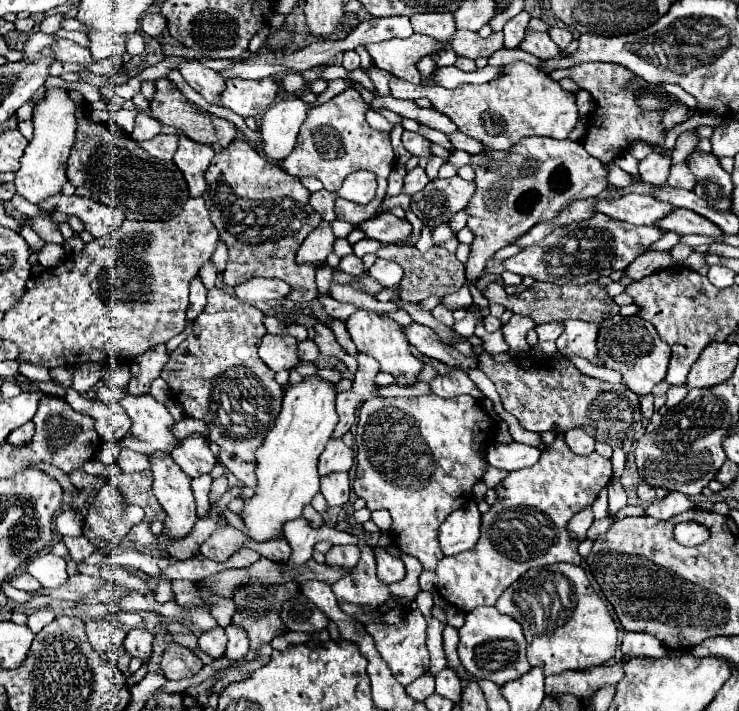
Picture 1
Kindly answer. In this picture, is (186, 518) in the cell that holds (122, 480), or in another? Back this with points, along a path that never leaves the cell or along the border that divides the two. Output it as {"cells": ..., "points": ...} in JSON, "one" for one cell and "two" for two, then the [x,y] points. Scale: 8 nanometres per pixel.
{"cells":"two","points":[[151,470],[153,474],[153,482],[151,485],[151,489],[153,495],[155,496],[155,499],[160,503],[160,506],[163,508],[163,511]]}

